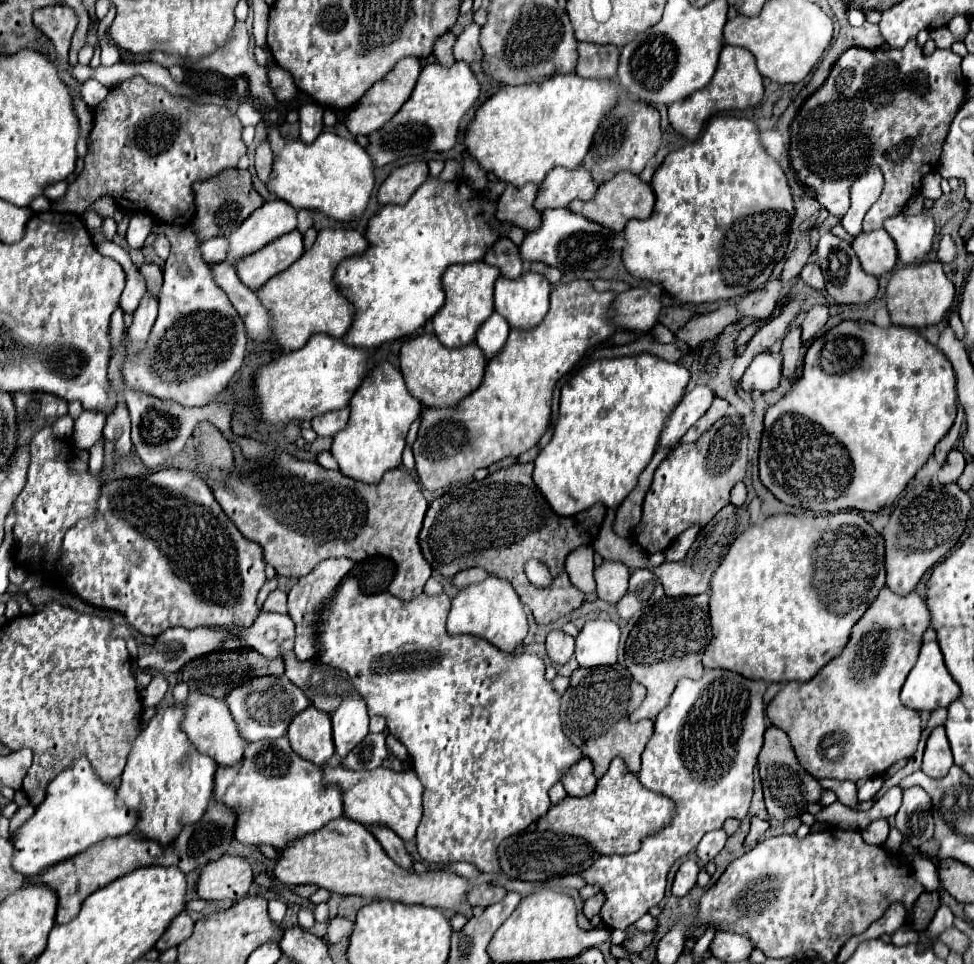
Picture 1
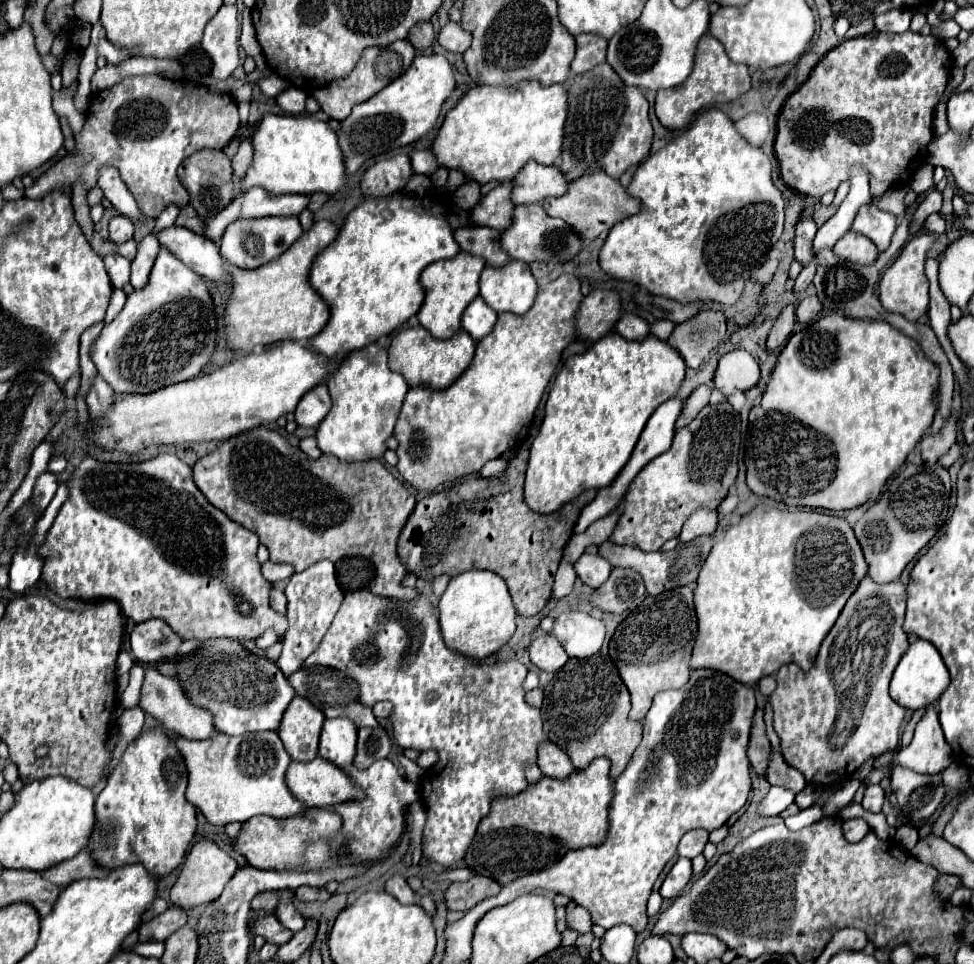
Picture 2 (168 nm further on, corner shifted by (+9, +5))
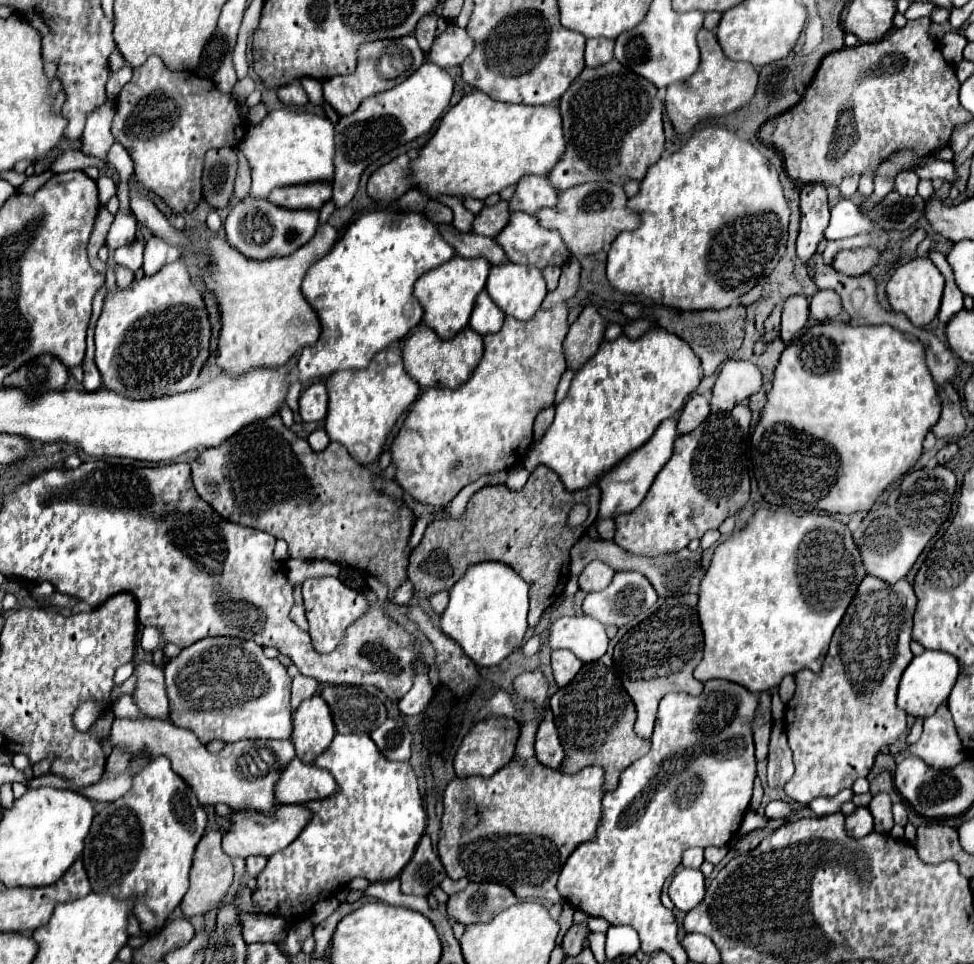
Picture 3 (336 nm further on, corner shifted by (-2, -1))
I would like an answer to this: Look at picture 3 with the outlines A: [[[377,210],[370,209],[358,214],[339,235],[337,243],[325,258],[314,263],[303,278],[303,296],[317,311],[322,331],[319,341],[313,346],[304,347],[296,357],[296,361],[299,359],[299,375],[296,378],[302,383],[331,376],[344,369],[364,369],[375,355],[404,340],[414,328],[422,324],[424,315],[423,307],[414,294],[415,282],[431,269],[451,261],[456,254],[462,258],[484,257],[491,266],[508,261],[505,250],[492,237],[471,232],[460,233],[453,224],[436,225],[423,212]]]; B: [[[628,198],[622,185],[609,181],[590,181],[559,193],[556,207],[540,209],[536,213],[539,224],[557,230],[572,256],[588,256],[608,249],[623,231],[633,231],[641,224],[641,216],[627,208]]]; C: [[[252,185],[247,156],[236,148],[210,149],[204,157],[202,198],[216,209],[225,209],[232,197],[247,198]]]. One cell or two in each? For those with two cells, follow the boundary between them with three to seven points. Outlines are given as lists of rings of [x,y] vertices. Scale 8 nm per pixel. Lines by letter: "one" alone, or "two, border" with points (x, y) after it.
A: two, border (437, 225), (437, 230), (454, 248), (456, 253)
B: one
C: two, border (238, 150), (236, 153), (237, 169), (233, 181), (234, 196)

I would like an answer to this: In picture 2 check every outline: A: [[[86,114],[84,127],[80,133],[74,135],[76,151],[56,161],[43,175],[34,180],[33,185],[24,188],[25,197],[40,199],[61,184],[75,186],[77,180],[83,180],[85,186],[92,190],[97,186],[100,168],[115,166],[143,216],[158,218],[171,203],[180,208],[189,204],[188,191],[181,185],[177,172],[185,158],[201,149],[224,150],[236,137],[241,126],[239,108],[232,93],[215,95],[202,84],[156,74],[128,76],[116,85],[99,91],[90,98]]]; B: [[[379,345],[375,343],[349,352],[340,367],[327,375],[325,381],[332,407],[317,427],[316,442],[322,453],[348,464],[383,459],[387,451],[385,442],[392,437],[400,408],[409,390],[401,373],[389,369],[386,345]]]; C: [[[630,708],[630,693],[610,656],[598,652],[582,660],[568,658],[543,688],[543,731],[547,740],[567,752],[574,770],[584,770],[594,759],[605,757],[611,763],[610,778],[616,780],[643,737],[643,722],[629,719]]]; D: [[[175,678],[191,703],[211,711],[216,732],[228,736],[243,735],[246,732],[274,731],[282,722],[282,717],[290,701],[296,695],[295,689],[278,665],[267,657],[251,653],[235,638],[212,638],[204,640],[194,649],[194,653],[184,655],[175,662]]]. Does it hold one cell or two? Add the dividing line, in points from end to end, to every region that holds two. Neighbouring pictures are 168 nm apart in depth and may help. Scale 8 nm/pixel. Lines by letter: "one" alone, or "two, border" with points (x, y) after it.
A: one
B: one
C: one
D: one

